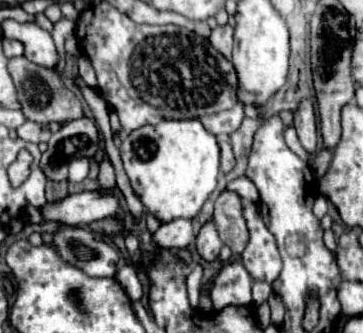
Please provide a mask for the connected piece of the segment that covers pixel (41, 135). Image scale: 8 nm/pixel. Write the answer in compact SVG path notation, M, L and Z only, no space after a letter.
M25 121L25 123L17 129L17 135L19 135L23 141L41 143L41 141L49 141L51 131L49 131L47 125L39 125L39 123L33 123L33 121Z

